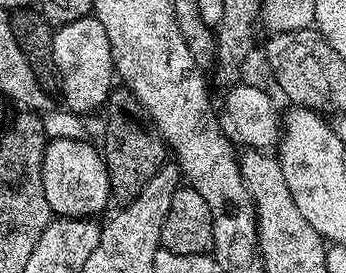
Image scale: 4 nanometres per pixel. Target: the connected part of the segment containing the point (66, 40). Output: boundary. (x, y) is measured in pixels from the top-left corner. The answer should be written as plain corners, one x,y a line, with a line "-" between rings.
95,16
77,19
77,23
69,23
54,30
53,55
55,56
55,72
63,77
63,97
66,108
73,113
88,115
94,109
102,110
107,104
107,97
112,91
115,64
111,58
109,35
105,35
105,27

